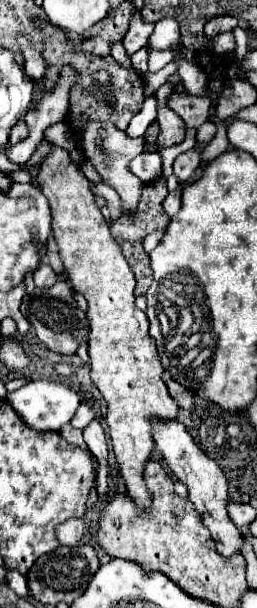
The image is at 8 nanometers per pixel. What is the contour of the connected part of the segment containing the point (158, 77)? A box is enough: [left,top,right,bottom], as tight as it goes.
[144,61,178,97]

